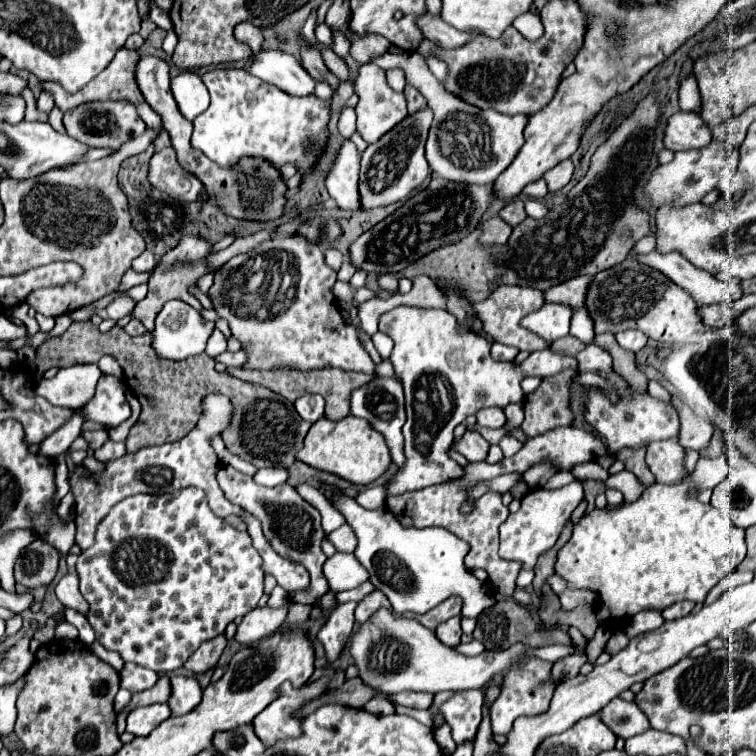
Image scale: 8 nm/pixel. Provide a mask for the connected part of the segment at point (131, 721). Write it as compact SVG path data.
M151 704L151 706L135 708L127 716L127 732L133 736L147 736L169 716L171 716L171 710L167 704Z

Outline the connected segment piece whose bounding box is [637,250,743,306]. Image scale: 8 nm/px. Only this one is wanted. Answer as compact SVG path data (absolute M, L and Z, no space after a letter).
M653 250L647 256L639 256L637 262L647 264L647 266L659 270L661 274L665 274L671 282L679 284L685 292L689 292L691 298L699 306L711 306L711 304L721 304L721 302L731 304L731 302L735 302L743 296L741 286L717 280L709 272L689 264L677 252L659 254L659 252Z

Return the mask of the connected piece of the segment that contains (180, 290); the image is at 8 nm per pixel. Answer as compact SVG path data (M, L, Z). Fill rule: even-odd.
M183 236L183 240L179 242L179 246L173 248L171 252L167 252L167 254L161 258L159 266L155 268L153 276L149 278L149 292L147 292L147 296L145 296L141 302L137 302L137 306L133 308L133 312L131 312L129 316L121 318L121 320L117 322L117 326L123 328L129 320L137 318L137 320L151 332L151 328L153 328L153 324L155 324L155 316L159 314L159 308L163 308L163 304L165 304L167 300L183 300L183 302L191 304L195 310L201 310L201 304L187 292L187 286L195 286L197 278L209 272L207 266L205 266L205 256L207 256L209 252L211 252L211 244L207 244L205 240L193 238L193 236Z

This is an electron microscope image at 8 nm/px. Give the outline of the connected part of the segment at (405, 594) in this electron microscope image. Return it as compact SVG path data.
M337 492L333 504L357 534L355 558L367 568L369 582L389 598L393 612L401 614L411 610L425 614L449 596L459 596L463 600L463 616L475 618L495 604L487 584L467 572L463 560L469 552L469 544L455 534L443 528L403 528L387 508L365 510L353 498Z

